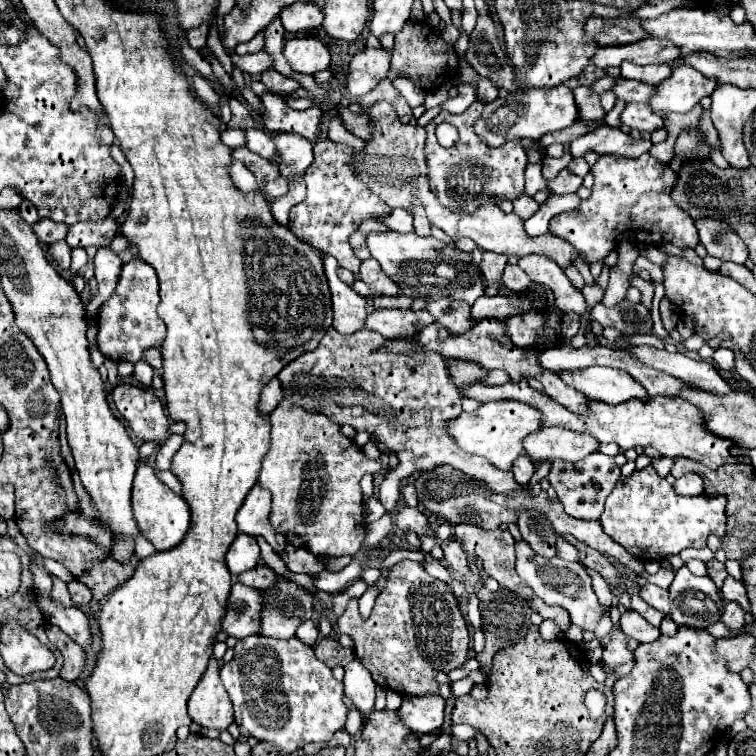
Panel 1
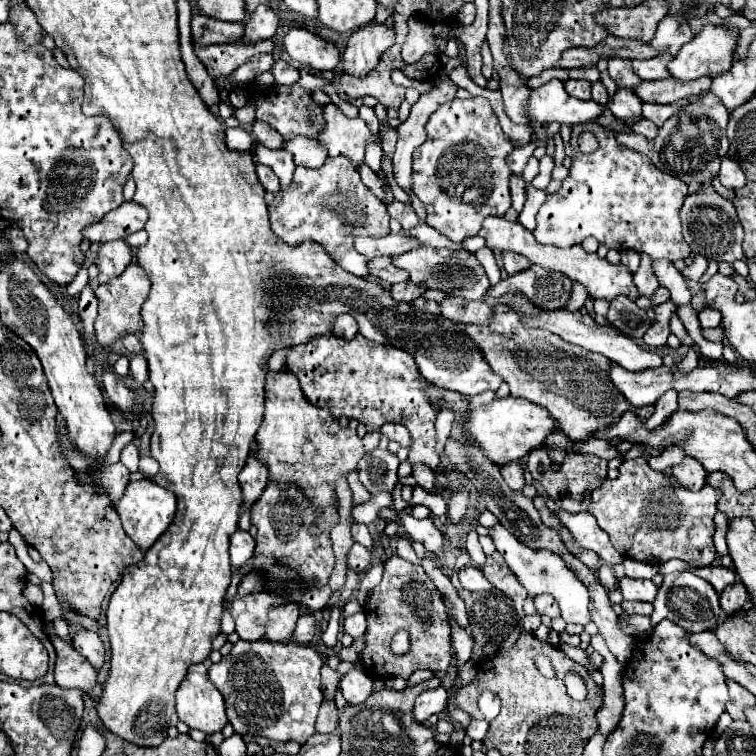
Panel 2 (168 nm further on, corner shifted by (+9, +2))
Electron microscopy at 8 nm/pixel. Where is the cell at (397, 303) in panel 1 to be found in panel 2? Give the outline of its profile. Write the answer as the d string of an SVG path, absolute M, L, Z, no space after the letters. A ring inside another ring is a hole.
M402 282L402 284L394 284L390 294L394 300L400 300L400 302L414 302L416 298L420 298L422 294L426 292L426 284L420 282Z

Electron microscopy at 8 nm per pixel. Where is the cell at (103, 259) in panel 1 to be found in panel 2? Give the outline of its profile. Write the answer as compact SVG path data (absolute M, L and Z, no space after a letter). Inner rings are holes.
M112 240L102 244L96 258L96 266L100 268L98 280L104 284L120 276L130 262L132 262L132 248L124 240Z

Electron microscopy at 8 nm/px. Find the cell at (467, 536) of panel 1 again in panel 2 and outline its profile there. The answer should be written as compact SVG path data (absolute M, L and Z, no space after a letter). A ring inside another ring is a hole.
M494 552L492 556L486 558L484 566L482 566L482 572L484 576L492 582L494 588L502 590L506 596L514 598L514 608L516 612L524 612L522 610L522 604L526 600L526 588L518 582L518 578L510 572L510 568L506 566L502 554Z

